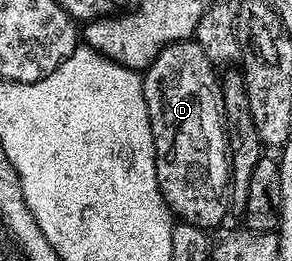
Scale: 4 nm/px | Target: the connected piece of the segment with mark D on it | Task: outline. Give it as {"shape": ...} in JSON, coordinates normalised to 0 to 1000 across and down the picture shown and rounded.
{"shape":[[[634,153],[627,161],[599,161],[568,184],[555,184],[555,199],[514,249],[507,264],[490,272],[493,303],[493,364],[500,368],[500,414],[514,444],[514,475],[521,479],[521,517],[527,521],[527,552],[534,556],[534,670],[541,674],[541,720],[555,736],[555,751],[568,766],[579,805],[613,847],[647,851],[651,862],[671,866],[682,881],[702,889],[723,885],[723,866],[740,866],[788,808],[788,640],[781,632],[781,517],[767,490],[767,391],[753,379],[753,299],[747,295],[743,257],[705,215],[705,199],[664,153]]]}

